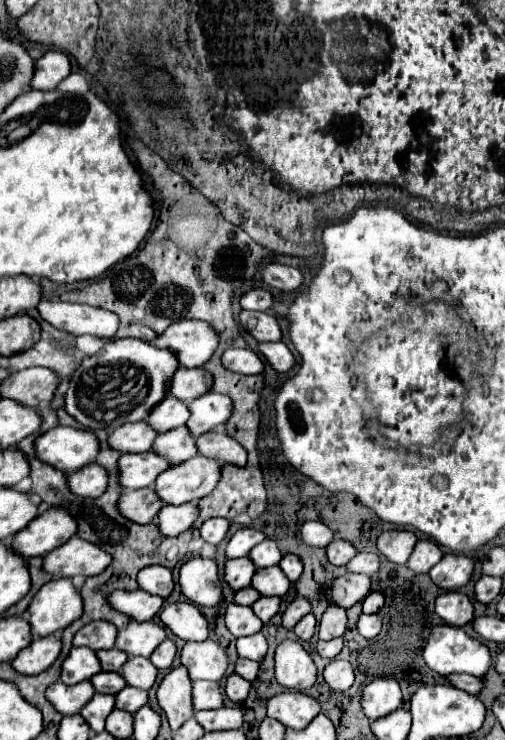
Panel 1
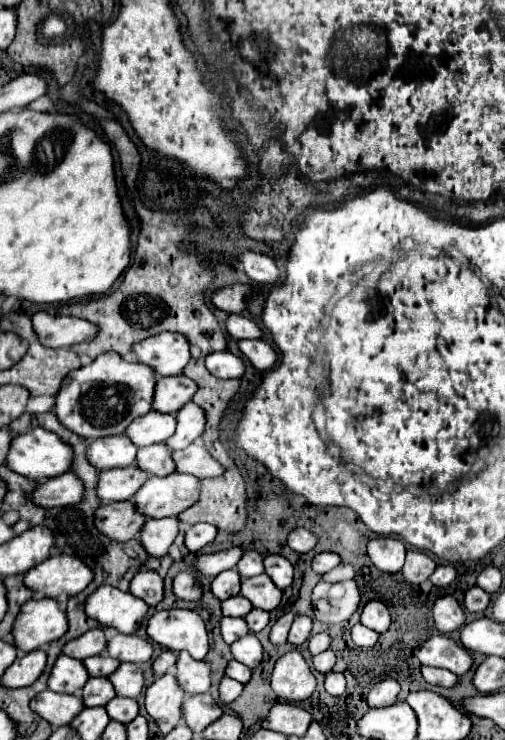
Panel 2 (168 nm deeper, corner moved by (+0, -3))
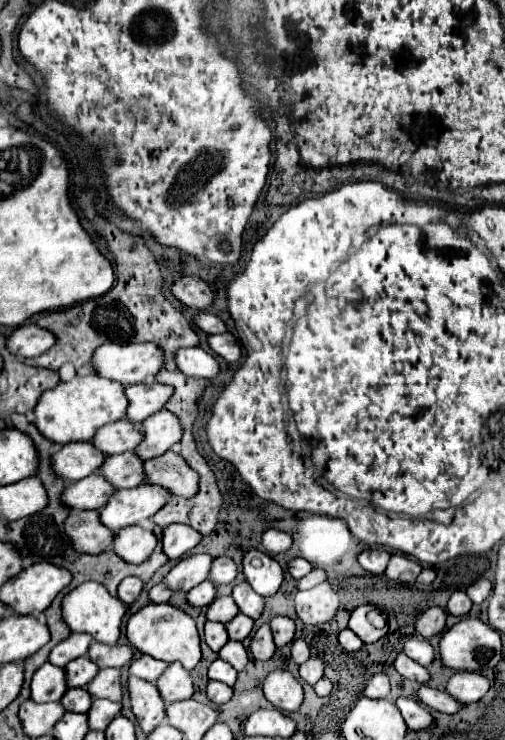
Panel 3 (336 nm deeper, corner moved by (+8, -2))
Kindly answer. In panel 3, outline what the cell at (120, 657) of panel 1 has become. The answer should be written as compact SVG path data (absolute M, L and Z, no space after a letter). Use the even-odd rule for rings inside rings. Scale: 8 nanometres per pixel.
M80 657L70 661L66 667L66 685L68 687L86 687L92 677L98 673L98 665L92 665L92 661L88 661L88 657Z

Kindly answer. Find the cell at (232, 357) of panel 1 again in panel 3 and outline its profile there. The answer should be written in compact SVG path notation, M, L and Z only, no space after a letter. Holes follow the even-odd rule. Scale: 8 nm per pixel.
M200 347L178 349L174 355L174 361L176 361L176 367L188 377L212 379L218 375L218 363L216 363L214 355L206 353Z

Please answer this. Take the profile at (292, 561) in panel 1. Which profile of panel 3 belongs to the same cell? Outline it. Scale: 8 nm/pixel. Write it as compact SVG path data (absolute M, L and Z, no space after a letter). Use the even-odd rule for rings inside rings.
M250 549L242 559L242 571L250 587L262 595L274 595L282 585L282 567L266 553L258 549Z

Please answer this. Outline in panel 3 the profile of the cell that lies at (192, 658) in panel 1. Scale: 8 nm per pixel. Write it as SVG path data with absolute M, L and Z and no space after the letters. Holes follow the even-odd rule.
M176 663L168 665L168 669L156 681L156 687L166 705L174 703L174 701L190 699L194 695L194 685L192 685L190 673L182 665L176 665Z

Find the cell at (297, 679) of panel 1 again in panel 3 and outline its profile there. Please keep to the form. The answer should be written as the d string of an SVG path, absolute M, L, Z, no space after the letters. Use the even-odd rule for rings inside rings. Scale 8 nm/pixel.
M272 671L264 681L266 699L280 711L298 711L302 705L302 685L292 677L290 671Z

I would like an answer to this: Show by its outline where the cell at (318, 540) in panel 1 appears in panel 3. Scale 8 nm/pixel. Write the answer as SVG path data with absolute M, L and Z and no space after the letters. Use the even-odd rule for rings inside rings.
M266 529L262 533L262 545L270 555L280 555L292 547L292 537L278 529Z

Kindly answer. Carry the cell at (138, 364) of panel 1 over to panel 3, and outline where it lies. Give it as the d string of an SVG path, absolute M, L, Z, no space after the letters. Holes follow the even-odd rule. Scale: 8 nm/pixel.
M96 373L90 375L76 375L68 383L58 383L54 389L48 389L38 399L34 407L34 425L36 429L52 443L66 445L74 441L90 441L94 431L106 423L118 421L124 417L126 401L124 401L124 387L116 381L108 381Z

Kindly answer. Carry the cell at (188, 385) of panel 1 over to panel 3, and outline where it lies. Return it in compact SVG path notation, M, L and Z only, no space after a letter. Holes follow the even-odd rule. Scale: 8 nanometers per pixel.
M144 381L140 385L130 385L124 389L124 395L128 399L126 419L134 425L148 419L152 413L160 411L164 407L164 401L172 397L172 387L160 385L156 381Z

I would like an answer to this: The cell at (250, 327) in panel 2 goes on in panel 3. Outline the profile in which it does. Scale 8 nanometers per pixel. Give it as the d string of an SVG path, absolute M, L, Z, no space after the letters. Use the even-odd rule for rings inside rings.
M196 313L192 317L192 321L194 321L194 325L198 329L202 329L208 335L210 333L224 333L226 331L226 325L222 323L222 319L216 317L216 315L212 315L212 313Z

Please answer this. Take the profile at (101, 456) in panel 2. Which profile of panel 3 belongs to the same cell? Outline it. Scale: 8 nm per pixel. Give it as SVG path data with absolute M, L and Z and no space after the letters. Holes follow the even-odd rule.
M84 441L62 445L56 453L50 455L50 467L54 475L64 481L80 481L90 473L98 473L100 461L104 461L104 455L96 453L92 445Z

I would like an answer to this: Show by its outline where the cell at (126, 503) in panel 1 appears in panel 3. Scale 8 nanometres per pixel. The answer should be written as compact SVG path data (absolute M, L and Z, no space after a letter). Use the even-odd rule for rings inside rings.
M76 511L64 521L64 531L78 553L98 555L112 547L114 533L100 525L98 511Z

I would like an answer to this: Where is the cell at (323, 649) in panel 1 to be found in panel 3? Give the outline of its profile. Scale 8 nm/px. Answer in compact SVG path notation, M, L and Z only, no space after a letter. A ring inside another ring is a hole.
M310 657L304 665L300 665L300 677L308 685L314 685L322 675L324 675L324 665L322 665L322 661L318 657Z

